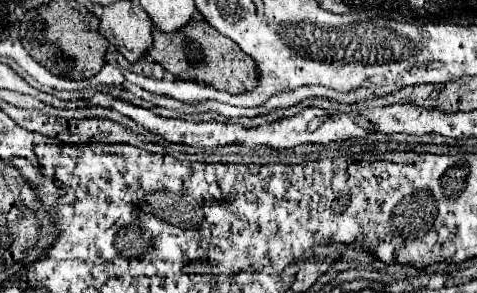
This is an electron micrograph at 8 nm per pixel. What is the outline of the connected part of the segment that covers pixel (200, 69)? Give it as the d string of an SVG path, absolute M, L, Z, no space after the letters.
M193 17L183 29L175 33L163 33L159 29L153 29L153 47L147 53L177 79L201 81L229 93L243 93L257 85L255 61L247 57L247 53L243 53L239 45L235 45L235 41L213 29L205 19Z

